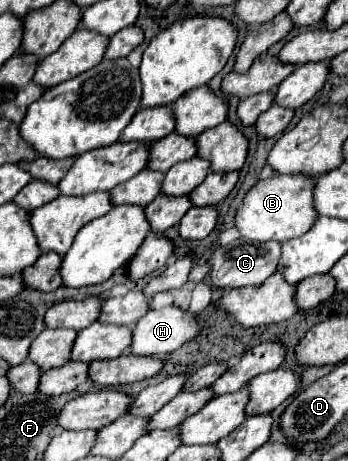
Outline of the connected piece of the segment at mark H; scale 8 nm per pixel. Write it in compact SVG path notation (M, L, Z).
M165 307L159 311L147 311L133 327L131 355L163 357L179 349L185 341L191 341L201 327L195 323L193 313L179 307Z

